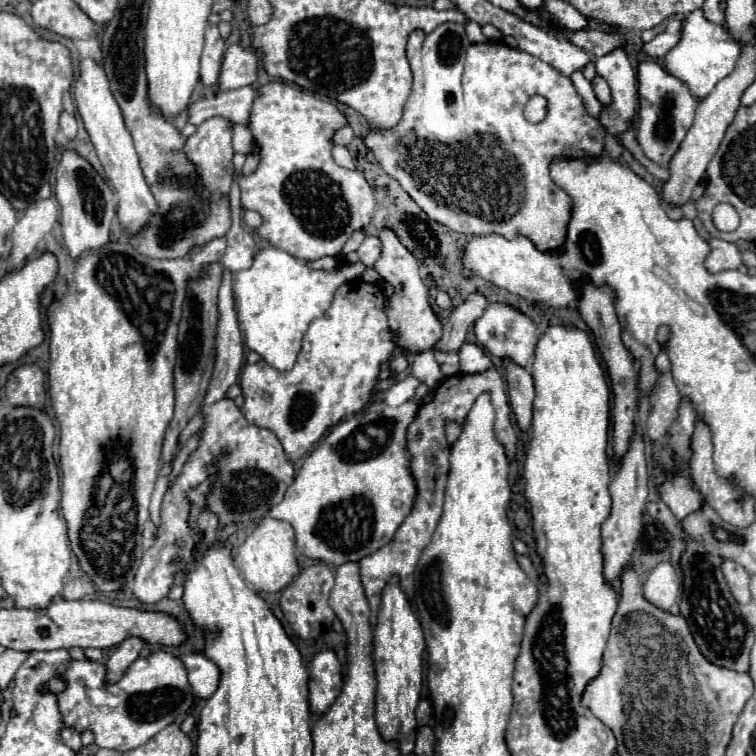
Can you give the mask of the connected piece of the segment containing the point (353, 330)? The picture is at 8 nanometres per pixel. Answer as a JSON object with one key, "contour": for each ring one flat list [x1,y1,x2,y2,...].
{"contour":[[343,284,329,310,309,324,293,370,279,372,263,360,243,370,239,378,245,396,243,416,249,424,273,430,291,462,305,456,331,426,361,412,371,402,381,364,389,362,397,348,393,334,389,334,387,308,389,302,377,284]]}

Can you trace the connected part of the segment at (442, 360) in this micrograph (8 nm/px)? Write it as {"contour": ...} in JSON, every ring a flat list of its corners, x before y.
{"contour":[[435,350,435,358,437,358,437,362,439,362,439,366,441,366,441,372,443,372,445,376,459,374,459,356,457,356,457,352,447,354,447,352]]}

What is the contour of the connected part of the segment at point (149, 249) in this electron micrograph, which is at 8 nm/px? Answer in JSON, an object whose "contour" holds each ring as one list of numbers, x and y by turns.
{"contour":[[215,116,197,126,197,132,187,138,185,154,195,162,199,172,197,188,183,188,177,180,151,186,159,204,157,216,149,220,149,226,137,236,131,236,131,244,151,258,183,258,191,248,207,244,213,238,225,236,231,226,229,216,229,186,233,182,233,148,231,148,231,122]]}

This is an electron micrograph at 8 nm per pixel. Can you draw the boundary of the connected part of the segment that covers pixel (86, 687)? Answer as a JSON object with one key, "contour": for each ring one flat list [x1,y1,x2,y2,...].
{"contour":[[157,650,157,652,149,654,147,658,137,658,129,666,127,674,117,684,111,684,111,686,105,684,105,666,103,664,91,662,91,660,71,660,69,668,65,670,65,680,53,678,47,684,47,690,57,694,59,710,63,714,65,726,75,728,77,732,83,732,85,728,89,728,89,730,93,730,95,744,99,748,113,748,119,752,127,752,127,750,133,750,133,748,145,744,159,730,163,730,171,722,175,722,175,718,179,714,189,712,191,706,195,704,195,694,189,686,185,664,175,654,163,652,163,650]]}

